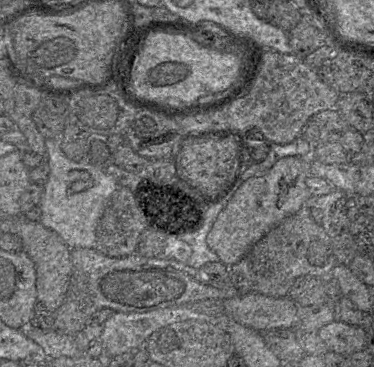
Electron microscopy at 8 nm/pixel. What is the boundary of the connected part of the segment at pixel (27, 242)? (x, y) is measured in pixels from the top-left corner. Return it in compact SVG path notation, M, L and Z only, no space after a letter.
M23 216L16 217L17 236L25 251L35 264L38 301L51 312L56 312L63 304L73 272L71 248L55 231L41 222L33 222Z

